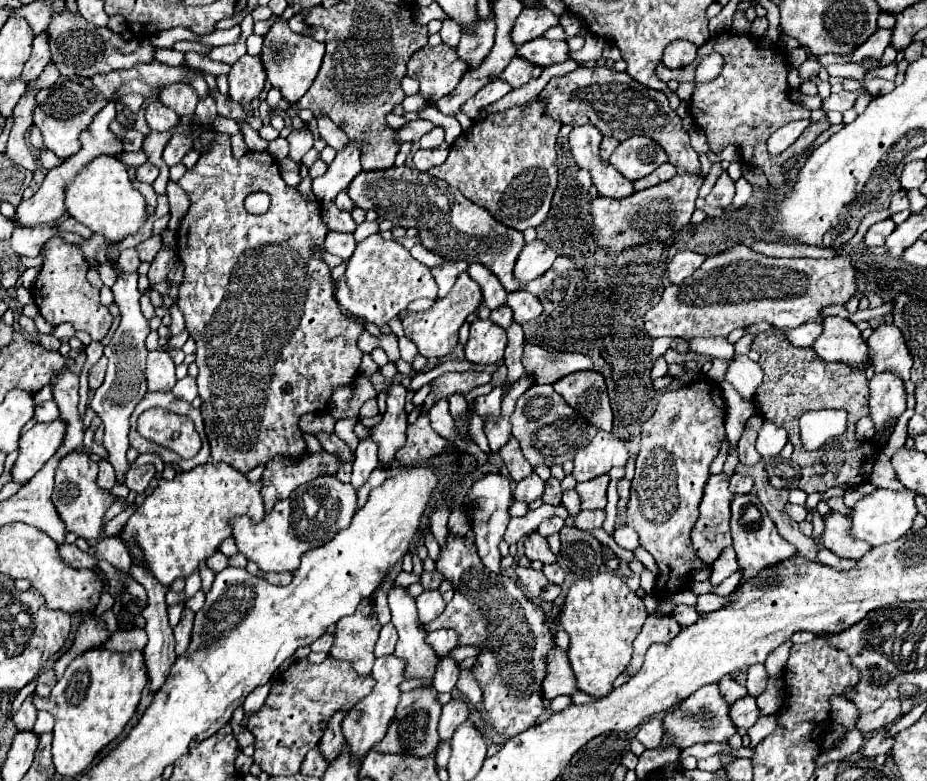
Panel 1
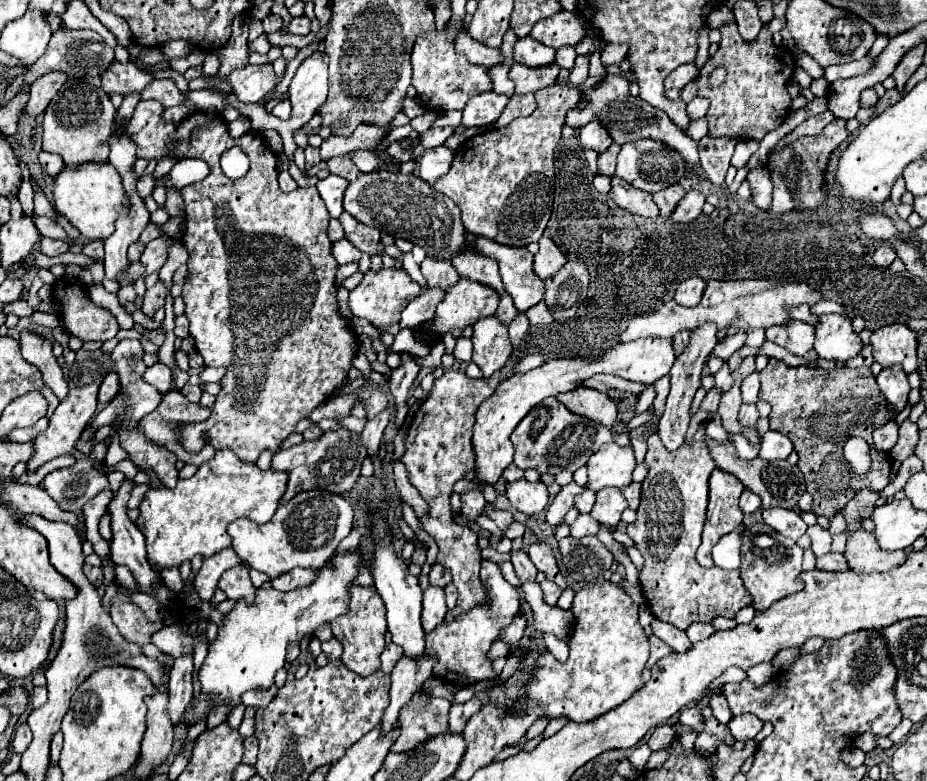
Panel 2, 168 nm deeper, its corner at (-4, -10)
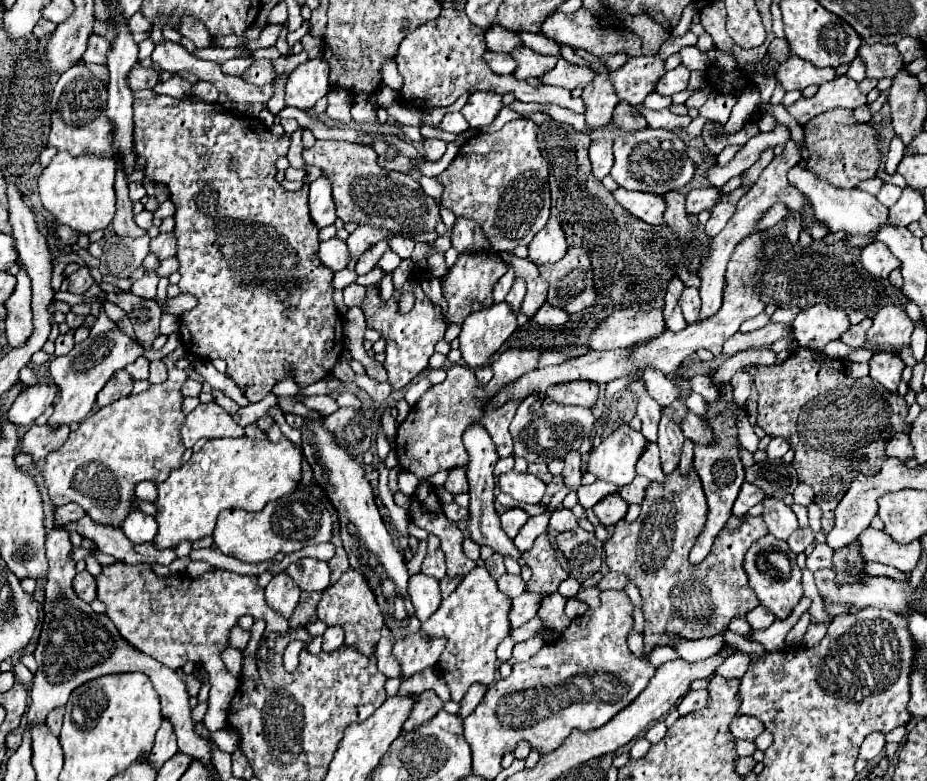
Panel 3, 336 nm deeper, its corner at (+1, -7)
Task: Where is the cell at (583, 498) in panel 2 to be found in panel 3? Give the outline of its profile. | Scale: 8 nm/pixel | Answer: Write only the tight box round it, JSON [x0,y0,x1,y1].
[577,480,619,508]

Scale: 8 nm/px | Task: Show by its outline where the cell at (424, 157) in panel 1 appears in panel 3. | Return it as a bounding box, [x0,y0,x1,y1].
[425,140,447,162]

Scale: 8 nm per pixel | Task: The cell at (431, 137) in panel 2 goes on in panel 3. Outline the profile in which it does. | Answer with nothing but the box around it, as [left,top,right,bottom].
[439,112,469,134]

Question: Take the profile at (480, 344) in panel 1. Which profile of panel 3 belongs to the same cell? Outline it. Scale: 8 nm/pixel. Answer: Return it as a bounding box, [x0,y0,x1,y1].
[459,302,515,368]

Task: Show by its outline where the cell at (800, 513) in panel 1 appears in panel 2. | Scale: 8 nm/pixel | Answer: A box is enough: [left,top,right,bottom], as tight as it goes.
[762,507,806,541]

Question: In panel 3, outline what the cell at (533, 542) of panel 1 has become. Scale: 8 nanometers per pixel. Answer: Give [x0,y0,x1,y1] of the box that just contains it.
[523,534,569,594]

